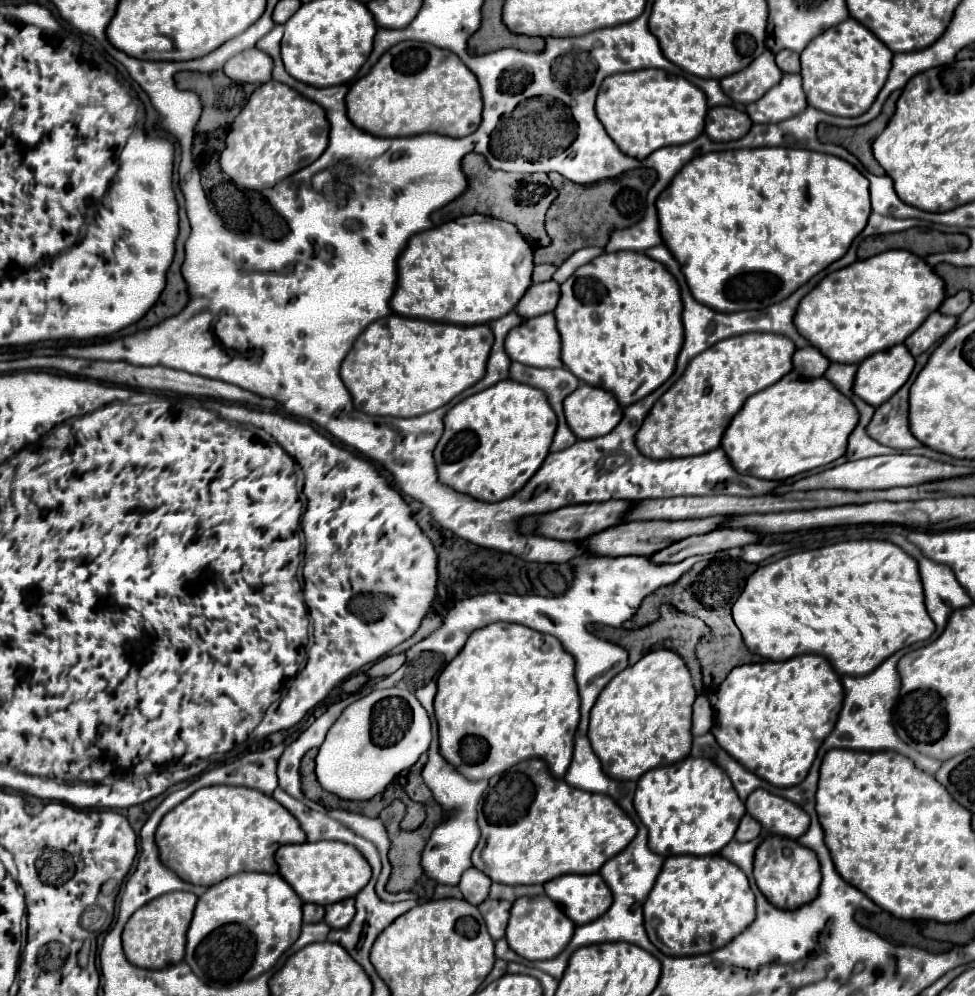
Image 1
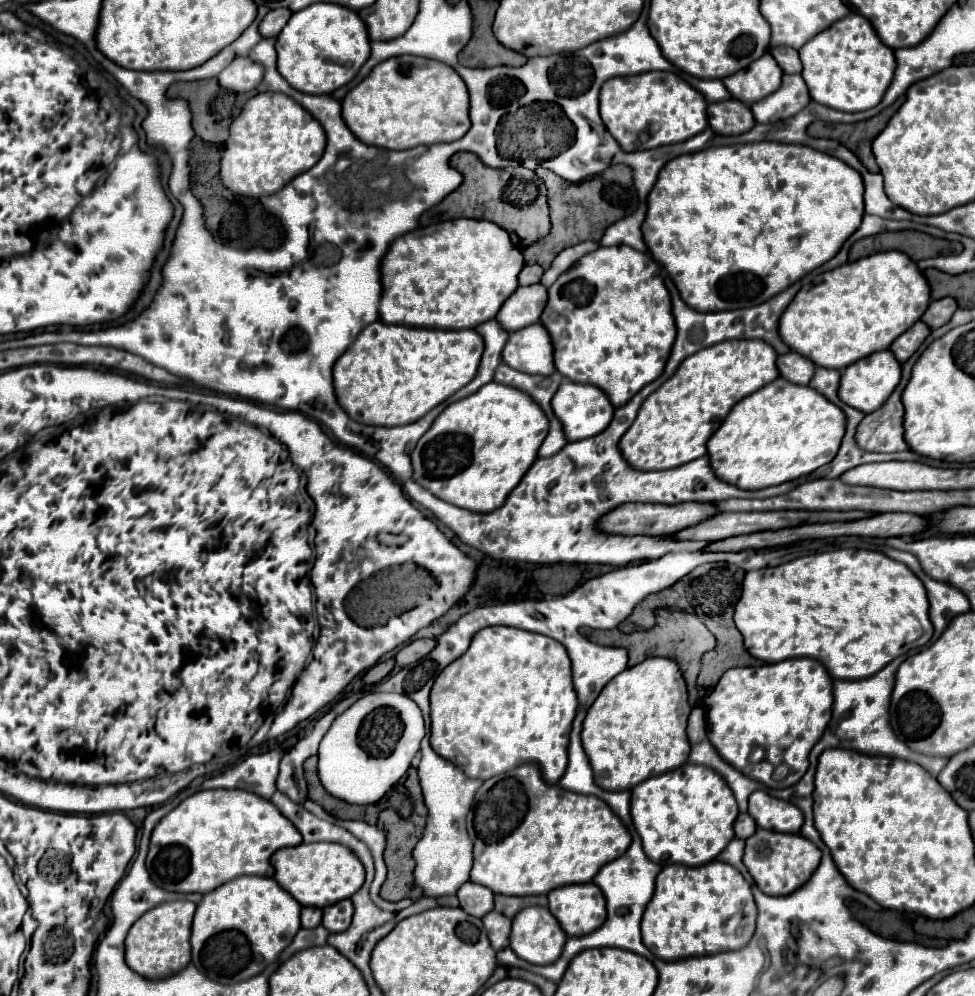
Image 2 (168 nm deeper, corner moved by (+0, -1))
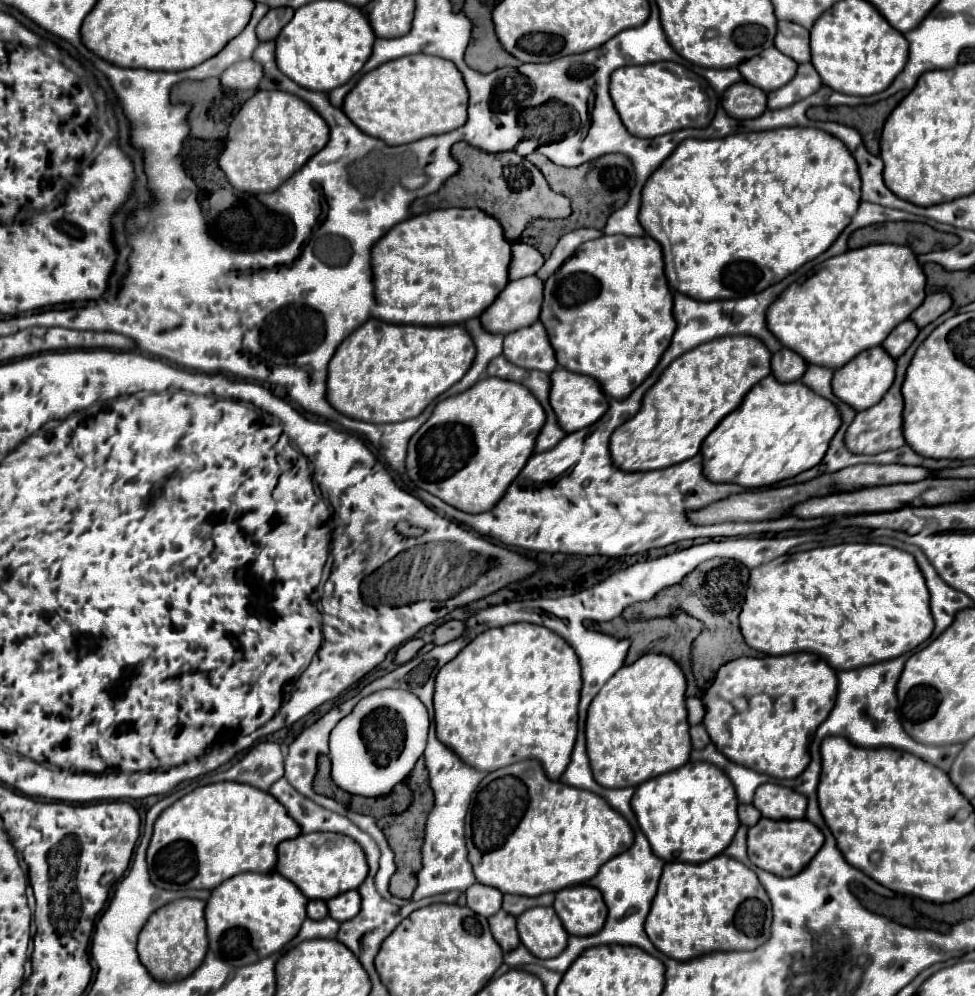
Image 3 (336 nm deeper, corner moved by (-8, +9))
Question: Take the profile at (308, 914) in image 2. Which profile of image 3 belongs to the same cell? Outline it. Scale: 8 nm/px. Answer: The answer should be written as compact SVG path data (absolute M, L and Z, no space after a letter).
M310 900L308 902L308 918L322 920L328 916L328 906L324 900Z

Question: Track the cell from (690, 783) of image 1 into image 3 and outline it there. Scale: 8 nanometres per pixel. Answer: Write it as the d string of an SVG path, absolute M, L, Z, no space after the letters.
M688 762L682 768L646 780L636 788L632 798L632 810L636 814L642 832L648 836L648 842L652 844L652 852L656 852L656 856L660 856L666 862L698 864L722 854L722 850L732 842L740 826L736 808L738 808L738 800L732 782L724 772L720 772L720 768L708 762Z

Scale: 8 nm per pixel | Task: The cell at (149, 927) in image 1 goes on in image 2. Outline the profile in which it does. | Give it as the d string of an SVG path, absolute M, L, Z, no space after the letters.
M174 900L142 914L126 936L126 964L144 978L166 978L190 962L190 924L196 904Z

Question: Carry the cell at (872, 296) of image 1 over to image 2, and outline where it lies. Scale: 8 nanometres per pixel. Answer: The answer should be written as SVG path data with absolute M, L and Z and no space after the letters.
M878 252L868 258L824 272L810 288L800 290L780 318L780 336L796 352L810 358L816 366L844 370L868 354L888 350L890 344L922 318L930 304L930 284L922 270L904 252Z

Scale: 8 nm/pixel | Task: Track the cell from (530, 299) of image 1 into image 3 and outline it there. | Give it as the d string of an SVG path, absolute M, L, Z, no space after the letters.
M536 276L508 282L488 312L480 314L482 326L492 334L516 332L540 316L544 282Z

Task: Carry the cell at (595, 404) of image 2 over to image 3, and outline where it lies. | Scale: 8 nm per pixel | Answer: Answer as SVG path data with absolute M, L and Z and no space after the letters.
M556 368L552 374L552 388L550 388L550 404L556 412L556 418L560 420L560 428L564 432L576 432L590 424L594 424L606 410L608 410L608 398L604 396L600 384L592 376L568 372L564 368Z

